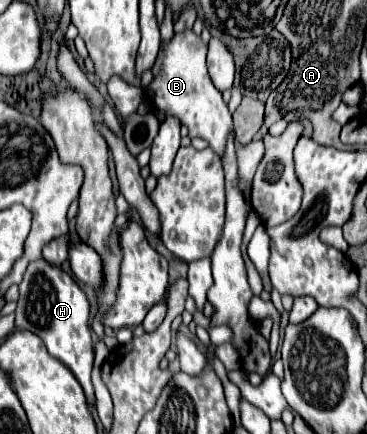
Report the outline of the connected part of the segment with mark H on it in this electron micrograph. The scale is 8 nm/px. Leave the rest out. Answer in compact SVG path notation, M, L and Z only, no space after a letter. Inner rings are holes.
M44 259L32 261L20 283L20 299L16 307L16 327L36 333L48 353L62 361L74 377L80 381L90 406L95 401L94 387L90 381L90 371L94 363L94 343L90 333L90 303L74 279L62 269L50 267Z

